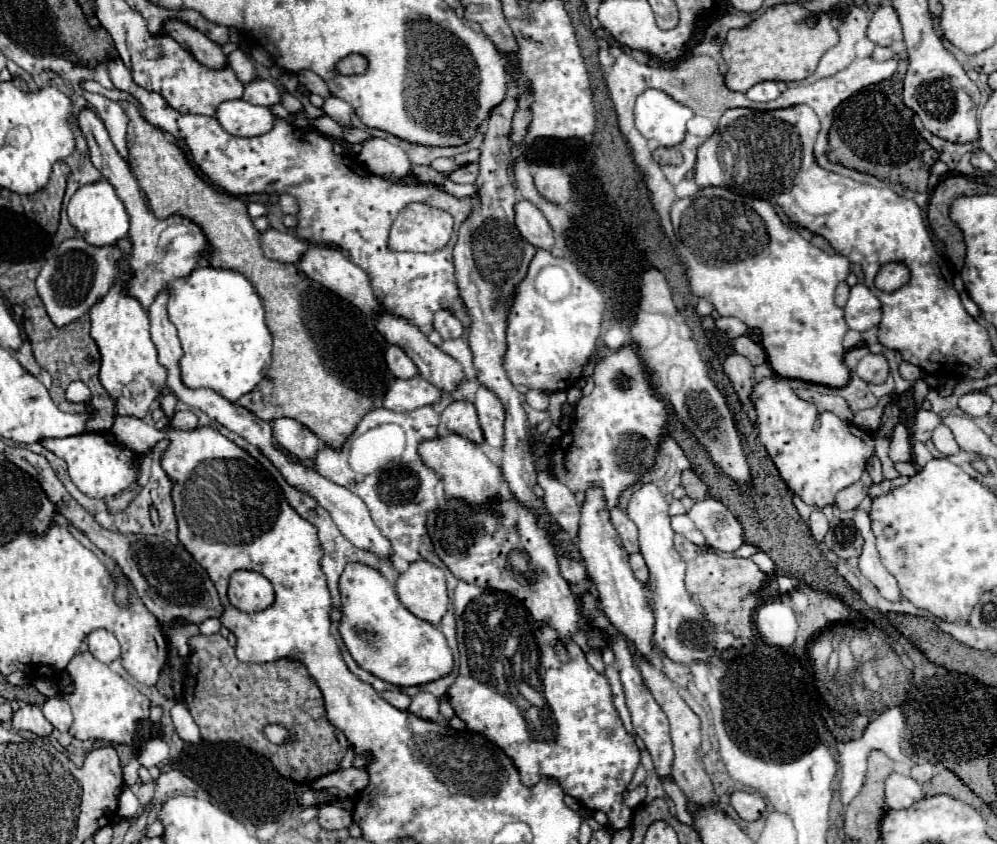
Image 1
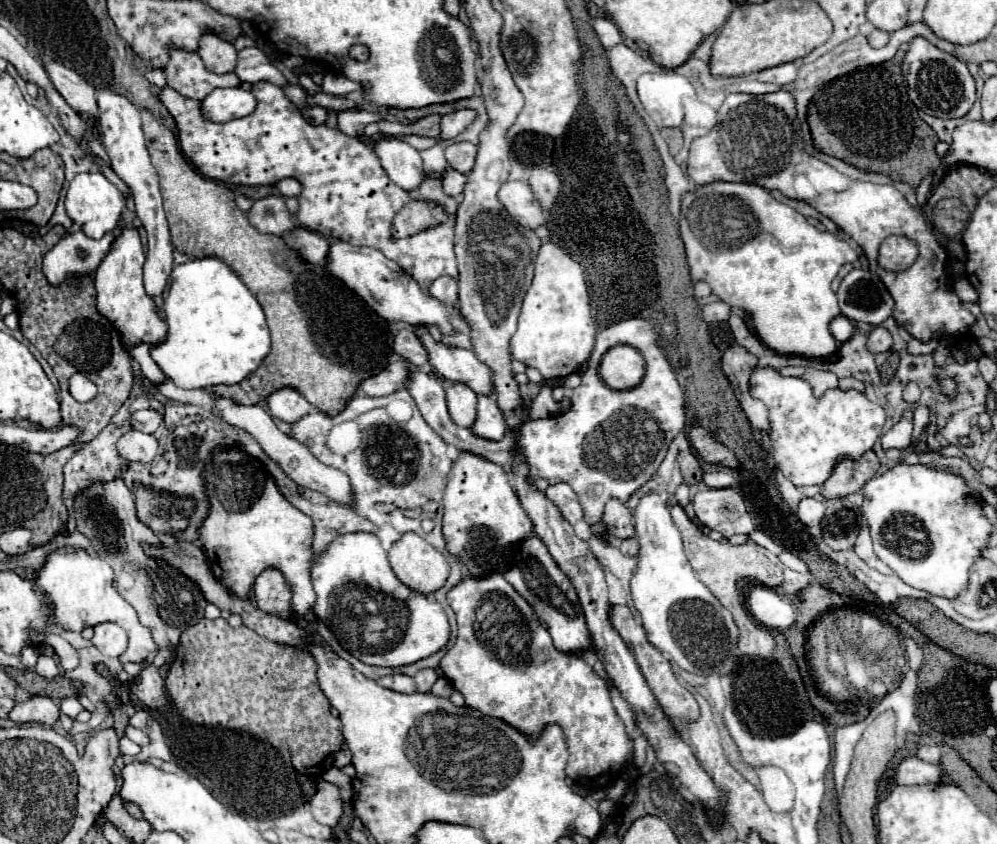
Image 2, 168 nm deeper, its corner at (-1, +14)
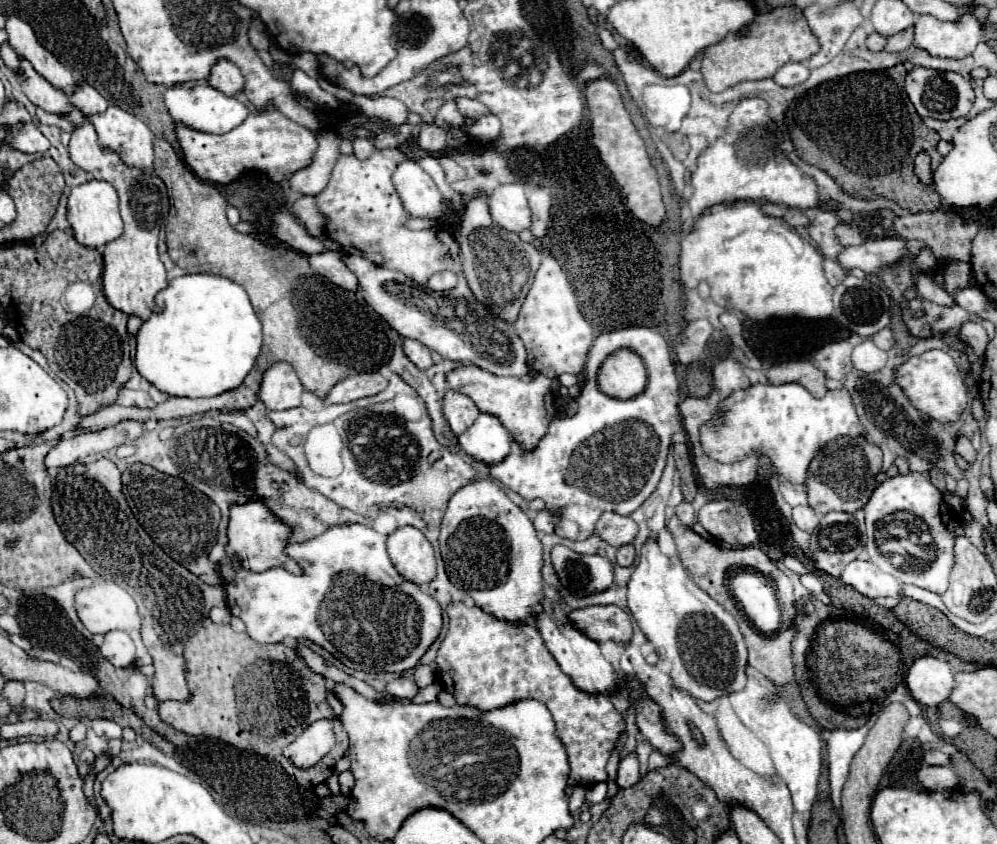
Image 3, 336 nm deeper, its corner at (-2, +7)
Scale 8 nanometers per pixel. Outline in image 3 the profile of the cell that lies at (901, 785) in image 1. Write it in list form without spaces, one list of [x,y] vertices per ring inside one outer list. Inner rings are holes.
[[[923,765],[917,771],[917,781],[927,791],[945,791],[945,789],[953,789],[959,779],[955,777],[955,771],[949,765],[945,765],[945,767]]]

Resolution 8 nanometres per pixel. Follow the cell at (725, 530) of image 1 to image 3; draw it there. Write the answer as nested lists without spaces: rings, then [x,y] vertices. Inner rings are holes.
[[[731,499],[709,501],[699,511],[699,523],[719,541],[731,547],[747,547],[757,541],[751,511],[747,505]]]

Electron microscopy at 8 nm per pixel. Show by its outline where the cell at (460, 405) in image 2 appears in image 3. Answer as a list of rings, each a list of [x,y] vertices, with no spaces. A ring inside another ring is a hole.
[[[447,391],[443,399],[443,413],[455,435],[463,435],[479,415],[477,405],[463,393]]]

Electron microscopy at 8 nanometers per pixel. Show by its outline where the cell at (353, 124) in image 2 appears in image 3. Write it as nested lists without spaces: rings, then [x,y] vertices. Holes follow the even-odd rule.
[[[355,139],[353,141],[353,149],[355,149],[355,155],[357,157],[369,157],[375,151],[373,143],[371,141],[365,141],[365,139]]]

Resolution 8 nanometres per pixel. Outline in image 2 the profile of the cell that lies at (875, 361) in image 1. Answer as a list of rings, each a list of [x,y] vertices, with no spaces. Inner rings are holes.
[[[876,326],[870,334],[868,334],[868,350],[874,352],[874,354],[880,354],[880,352],[886,352],[892,348],[892,336],[886,328],[882,326]]]

